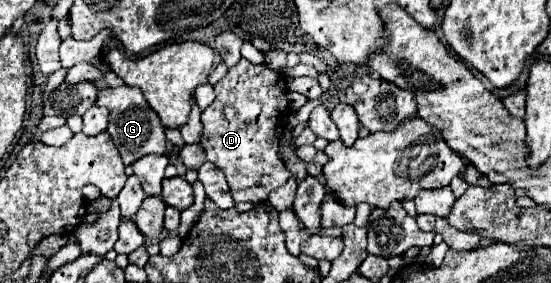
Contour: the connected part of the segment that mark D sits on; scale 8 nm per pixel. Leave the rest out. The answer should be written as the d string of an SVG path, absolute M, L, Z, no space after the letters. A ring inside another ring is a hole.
M244 58L228 68L226 76L214 86L216 98L202 112L204 132L200 144L208 162L226 174L234 202L266 202L268 194L284 186L290 178L278 156L278 144L290 115L287 91L284 74Z

